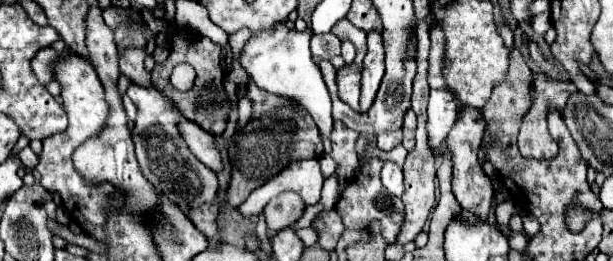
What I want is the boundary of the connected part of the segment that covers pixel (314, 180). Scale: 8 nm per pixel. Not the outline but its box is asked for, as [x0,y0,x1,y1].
[239,159,325,215]

